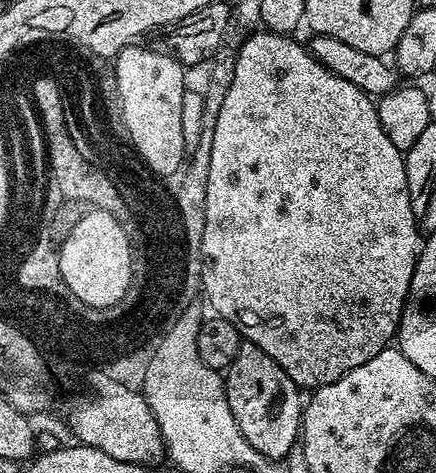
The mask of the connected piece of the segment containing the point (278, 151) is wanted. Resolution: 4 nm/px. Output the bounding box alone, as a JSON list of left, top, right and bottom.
[199,32,419,388]

